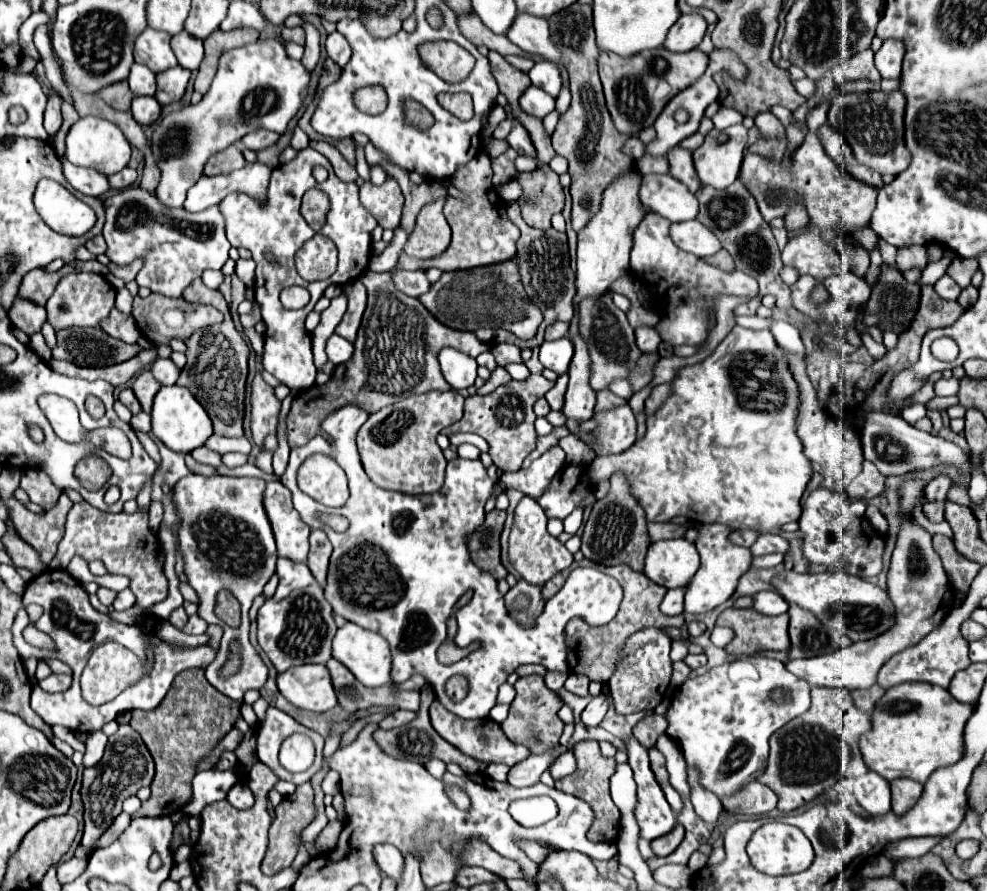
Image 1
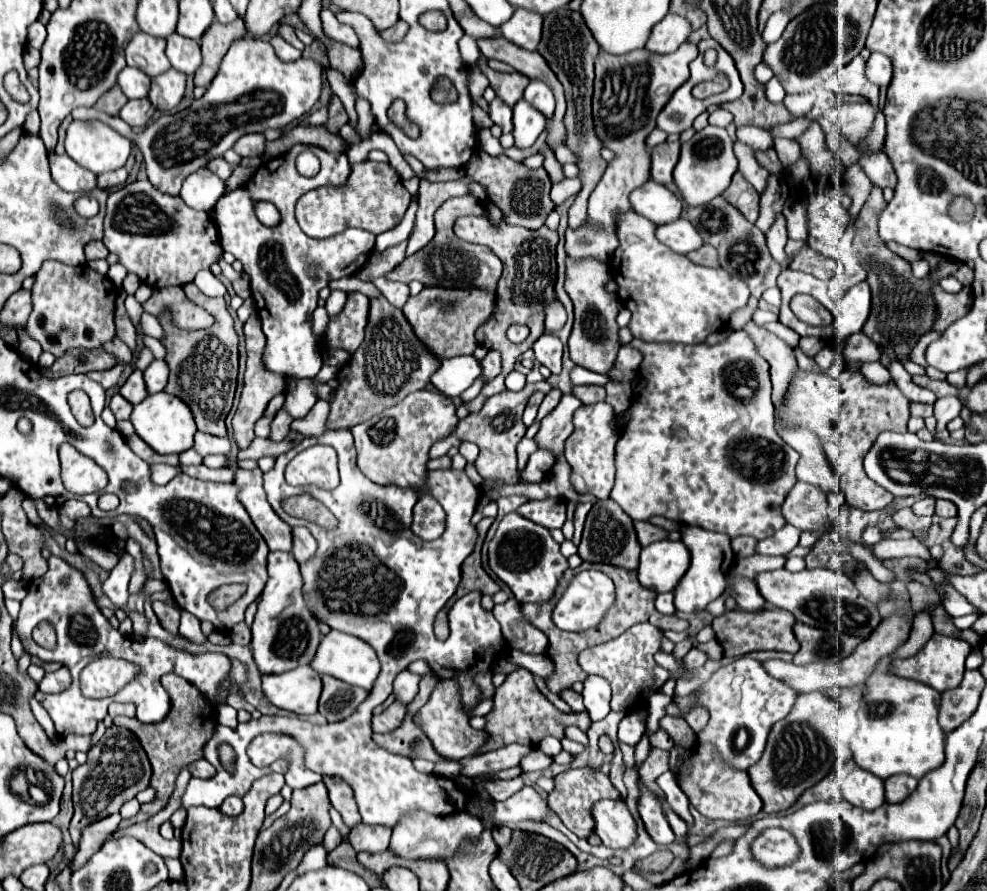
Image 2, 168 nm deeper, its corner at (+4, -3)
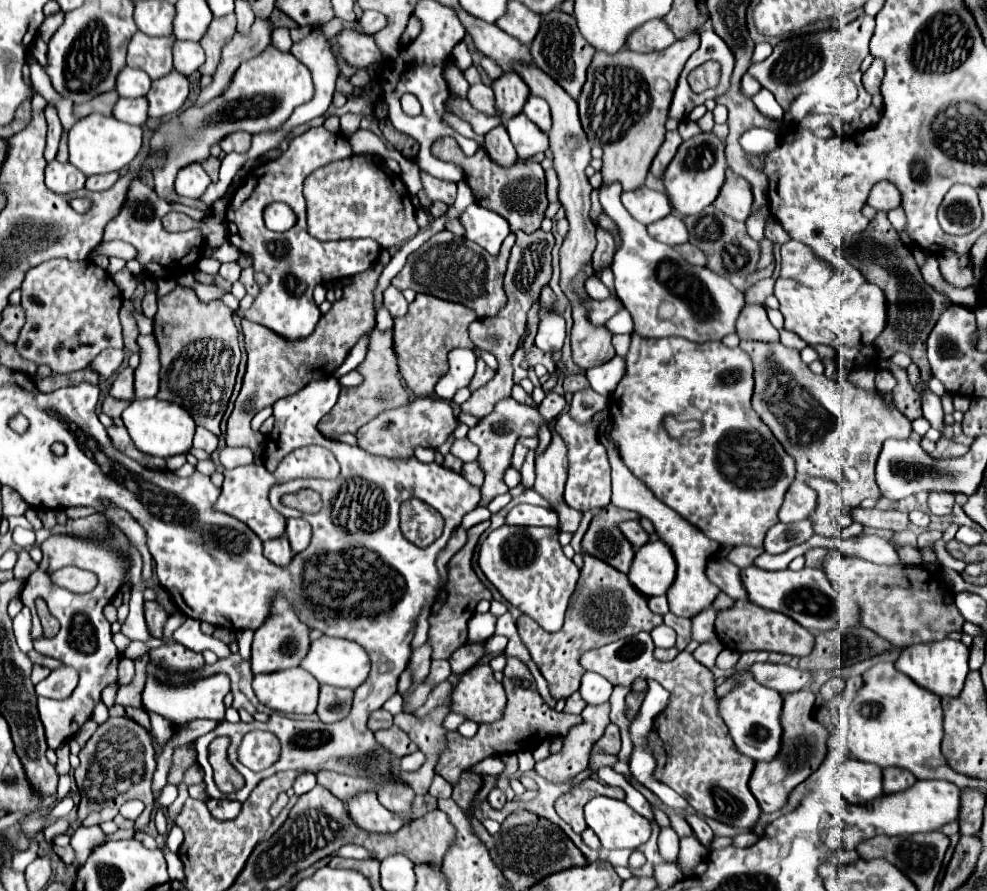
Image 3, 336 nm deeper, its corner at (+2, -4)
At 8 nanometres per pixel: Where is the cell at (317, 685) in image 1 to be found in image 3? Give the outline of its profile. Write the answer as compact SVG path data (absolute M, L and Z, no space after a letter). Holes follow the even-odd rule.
M297 666L275 674L257 674L253 678L253 692L271 710L283 714L313 714L319 682Z

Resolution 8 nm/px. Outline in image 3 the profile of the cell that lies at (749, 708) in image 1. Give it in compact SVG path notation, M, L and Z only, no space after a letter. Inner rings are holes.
M747 670L733 674L733 678L739 680L739 686L733 692L729 692L727 696L721 698L719 714L725 720L725 724L729 726L733 742L735 742L735 746L741 754L751 756L753 760L769 762L781 750L781 734L783 734L781 708L783 708L783 698L775 690L757 684Z

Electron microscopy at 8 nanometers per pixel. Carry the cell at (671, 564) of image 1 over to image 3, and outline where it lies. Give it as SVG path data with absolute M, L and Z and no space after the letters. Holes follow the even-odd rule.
M647 542L635 552L629 582L645 596L663 596L675 580L675 558L661 542Z

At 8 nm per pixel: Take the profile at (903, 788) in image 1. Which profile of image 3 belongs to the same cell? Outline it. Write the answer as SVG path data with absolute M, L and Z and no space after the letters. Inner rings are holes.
M891 766L883 770L883 792L893 794L911 788L917 782L917 778L909 770L899 770L897 766Z

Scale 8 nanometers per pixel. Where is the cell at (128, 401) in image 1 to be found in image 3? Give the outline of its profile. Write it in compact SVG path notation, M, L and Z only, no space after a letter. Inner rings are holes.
M107 396L107 398L103 400L101 412L103 412L103 414L107 414L107 416L111 416L111 418L119 418L119 416L121 416L121 412L123 412L127 406L129 406L129 402L123 402L123 400L115 400L115 398Z

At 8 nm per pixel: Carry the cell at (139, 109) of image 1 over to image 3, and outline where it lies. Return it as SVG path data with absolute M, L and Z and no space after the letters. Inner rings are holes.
M119 98L113 106L113 116L117 120L143 126L147 120L147 98Z

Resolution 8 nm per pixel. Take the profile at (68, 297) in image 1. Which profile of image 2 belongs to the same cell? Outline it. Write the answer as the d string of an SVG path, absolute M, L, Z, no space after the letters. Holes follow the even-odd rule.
M45 261L35 275L33 311L25 325L27 333L37 339L43 351L61 357L71 347L95 349L115 335L115 299L117 289L105 277L87 265L69 267L59 261Z

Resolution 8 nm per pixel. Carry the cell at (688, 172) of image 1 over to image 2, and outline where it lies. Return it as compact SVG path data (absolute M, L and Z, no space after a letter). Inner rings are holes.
M679 141L661 143L651 151L651 177L657 183L661 185L673 183L673 169L679 161L679 153L681 153Z

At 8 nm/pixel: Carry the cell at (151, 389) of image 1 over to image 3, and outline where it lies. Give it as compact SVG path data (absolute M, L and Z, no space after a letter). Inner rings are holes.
M127 366L117 374L109 394L119 400L133 400L133 368Z

